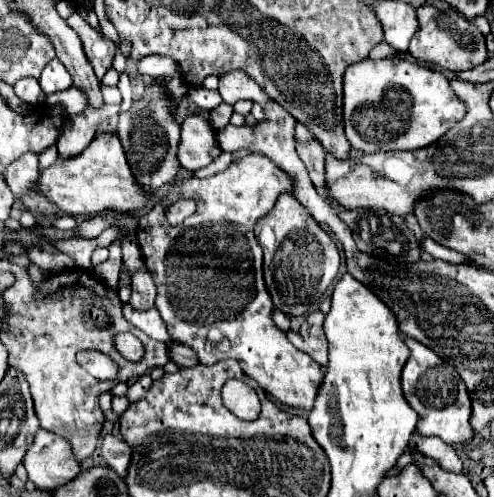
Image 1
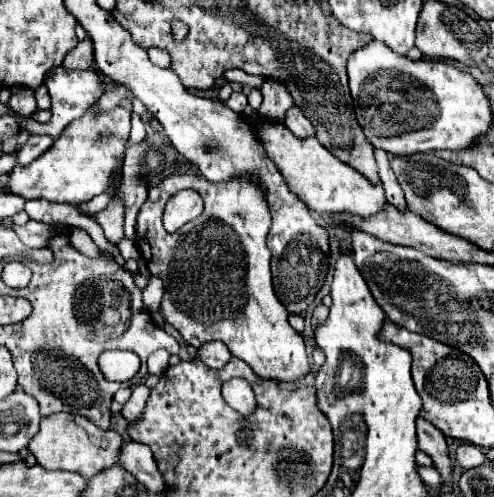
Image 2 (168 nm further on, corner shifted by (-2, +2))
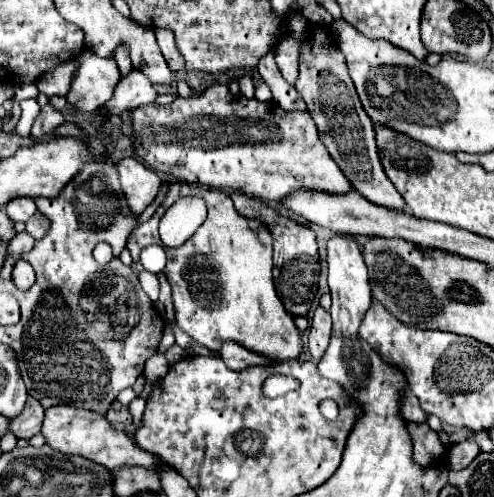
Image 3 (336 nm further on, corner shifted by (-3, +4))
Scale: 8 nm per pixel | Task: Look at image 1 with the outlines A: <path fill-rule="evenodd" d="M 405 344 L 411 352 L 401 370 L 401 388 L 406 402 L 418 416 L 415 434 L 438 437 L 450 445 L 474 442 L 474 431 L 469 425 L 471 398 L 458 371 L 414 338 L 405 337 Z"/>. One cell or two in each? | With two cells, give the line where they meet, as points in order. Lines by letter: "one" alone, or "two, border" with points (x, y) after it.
A: one

